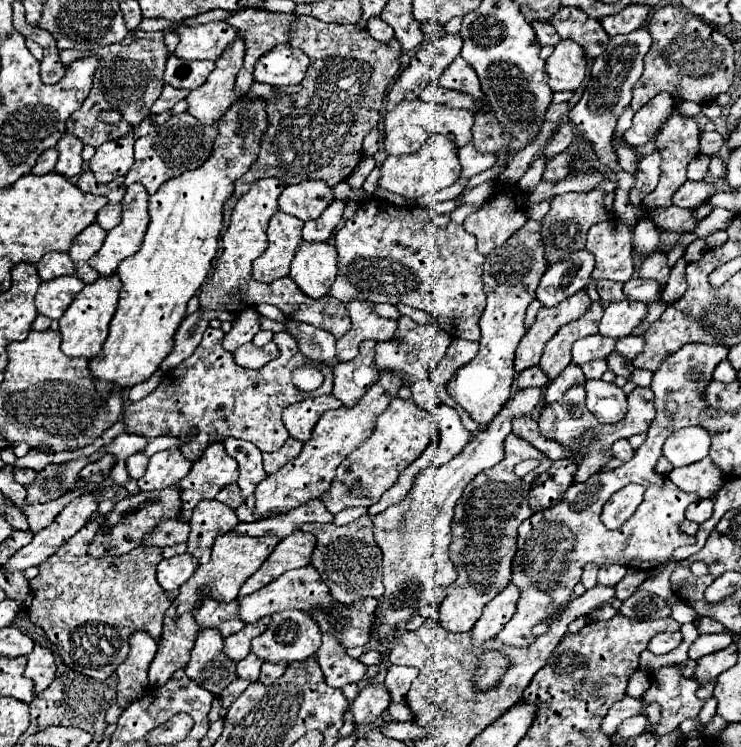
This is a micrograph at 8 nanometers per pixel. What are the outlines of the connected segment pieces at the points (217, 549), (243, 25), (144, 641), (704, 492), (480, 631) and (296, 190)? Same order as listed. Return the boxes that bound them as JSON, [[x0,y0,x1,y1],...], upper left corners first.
[[177,531,281,613],[227,9,295,97],[117,631,157,707],[668,457,725,499],[473,585,519,645],[279,181,333,221]]

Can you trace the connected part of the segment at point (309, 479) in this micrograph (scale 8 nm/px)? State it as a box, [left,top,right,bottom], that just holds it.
[255,369,403,515]

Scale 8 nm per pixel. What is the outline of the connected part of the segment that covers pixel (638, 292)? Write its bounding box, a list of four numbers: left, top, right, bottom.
[623,279,661,303]

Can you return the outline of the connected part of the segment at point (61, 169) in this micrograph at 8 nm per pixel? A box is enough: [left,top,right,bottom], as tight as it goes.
[55,133,83,177]

